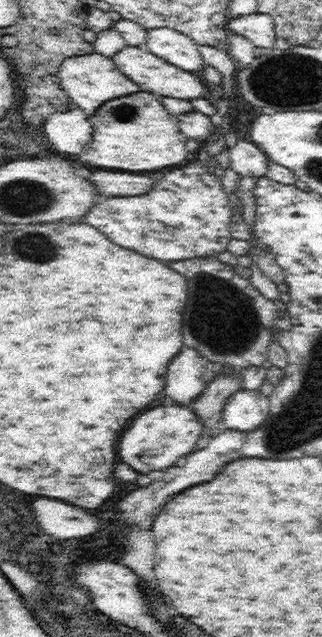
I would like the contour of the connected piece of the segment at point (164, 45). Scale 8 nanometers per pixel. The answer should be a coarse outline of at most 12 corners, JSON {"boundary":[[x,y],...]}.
{"boundary":[[150,29],[145,46],[187,72],[204,68],[199,44],[176,29]]}

